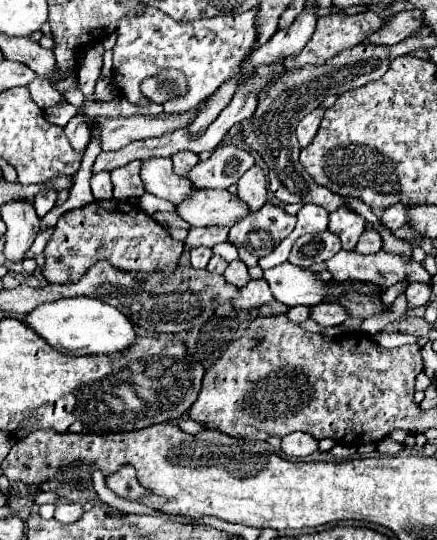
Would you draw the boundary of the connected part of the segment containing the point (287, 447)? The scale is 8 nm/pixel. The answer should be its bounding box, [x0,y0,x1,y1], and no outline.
[281,433,319,457]

